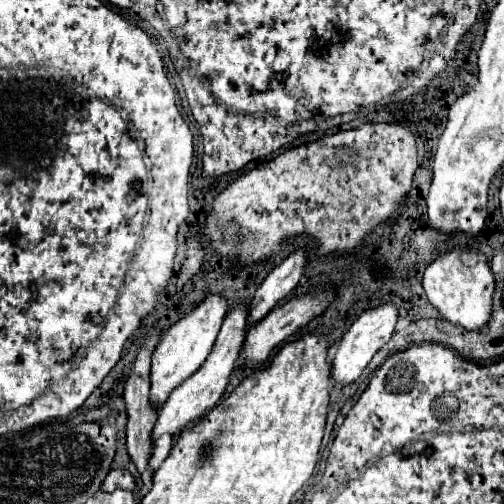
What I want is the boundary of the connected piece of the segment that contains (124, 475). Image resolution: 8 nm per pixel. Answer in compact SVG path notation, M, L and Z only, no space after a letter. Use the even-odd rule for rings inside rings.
M112 470L104 484L102 484L102 490L104 492L112 492L116 488L124 488L124 490L134 490L136 488L136 482L134 482L134 476L128 472L128 470Z

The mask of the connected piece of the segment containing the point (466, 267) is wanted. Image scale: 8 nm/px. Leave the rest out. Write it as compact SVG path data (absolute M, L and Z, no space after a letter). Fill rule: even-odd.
M452 248L426 266L422 286L430 304L438 308L440 316L444 316L446 320L452 320L466 330L480 330L488 324L492 312L494 274L484 252L472 248Z

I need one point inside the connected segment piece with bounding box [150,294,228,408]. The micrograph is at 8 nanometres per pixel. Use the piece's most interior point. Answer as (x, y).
(185, 345)

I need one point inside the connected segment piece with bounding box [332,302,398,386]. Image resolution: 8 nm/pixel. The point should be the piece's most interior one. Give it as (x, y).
(372, 329)

